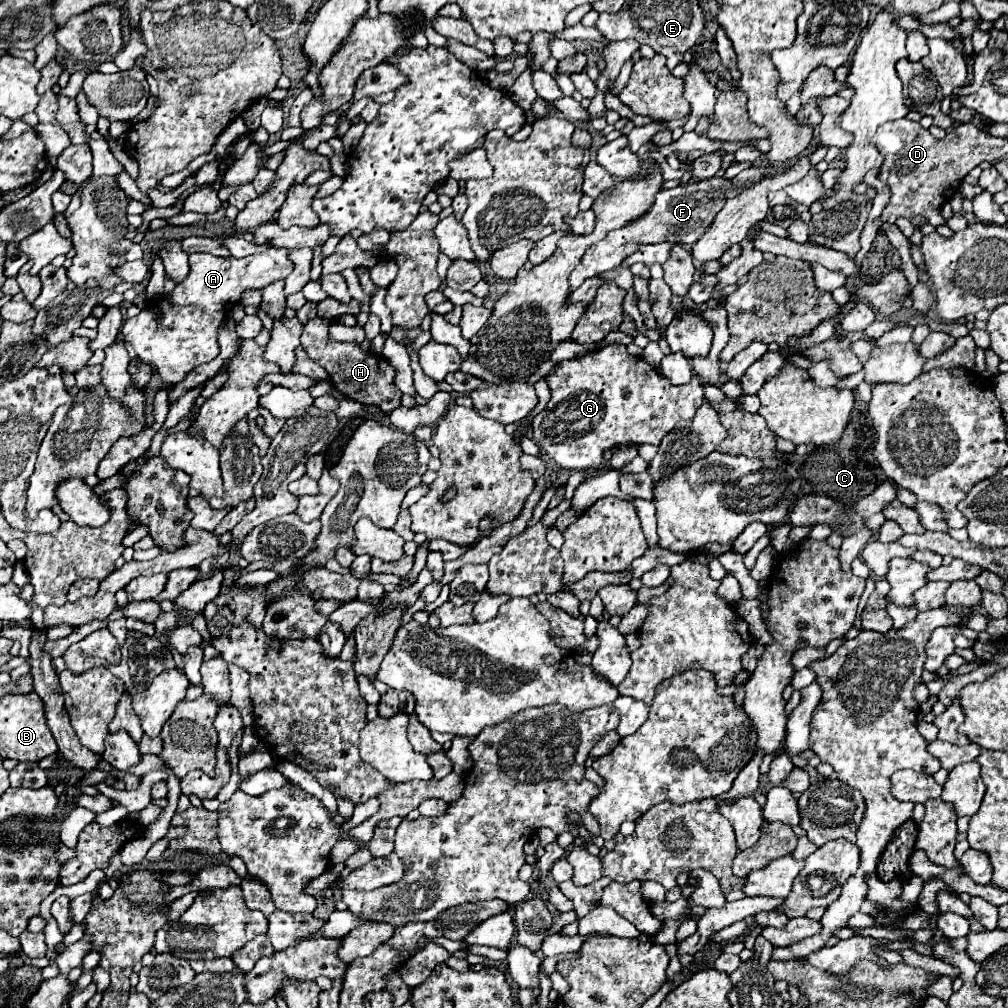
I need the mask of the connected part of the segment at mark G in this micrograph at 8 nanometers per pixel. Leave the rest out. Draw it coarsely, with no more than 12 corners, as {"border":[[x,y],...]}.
{"border":[[624,344],[564,360],[532,440],[598,470],[704,404]]}

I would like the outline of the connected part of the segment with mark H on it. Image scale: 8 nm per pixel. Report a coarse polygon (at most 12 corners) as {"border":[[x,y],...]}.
{"border":[[328,320],[300,342],[344,396],[392,412],[394,368],[354,342],[330,342]]}

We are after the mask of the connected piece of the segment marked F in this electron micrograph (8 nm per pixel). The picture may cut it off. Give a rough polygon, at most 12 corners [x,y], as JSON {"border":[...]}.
{"border":[[748,168],[660,190],[648,214],[590,246],[570,292],[642,244],[694,244],[728,194],[788,170]]}

